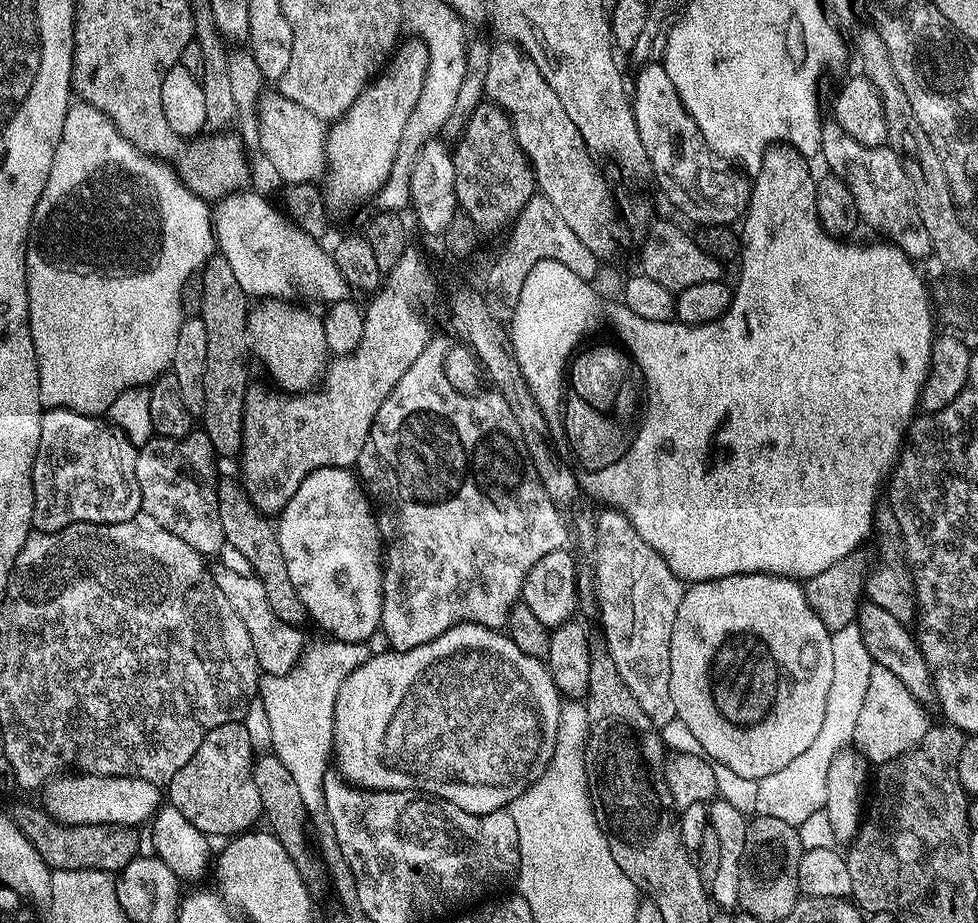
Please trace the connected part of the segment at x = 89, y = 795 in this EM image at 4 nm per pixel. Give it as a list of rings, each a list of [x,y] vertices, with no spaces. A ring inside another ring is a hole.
[[[61,774],[43,785],[39,793],[43,811],[58,824],[130,824],[151,821],[162,804],[157,785],[138,776]],[[44,803],[44,804],[43,804]]]

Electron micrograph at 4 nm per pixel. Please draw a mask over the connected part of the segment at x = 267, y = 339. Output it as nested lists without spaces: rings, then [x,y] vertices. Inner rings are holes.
[[[253,307],[248,313],[248,342],[255,357],[257,354],[288,394],[313,391],[330,360],[323,319],[296,308]]]

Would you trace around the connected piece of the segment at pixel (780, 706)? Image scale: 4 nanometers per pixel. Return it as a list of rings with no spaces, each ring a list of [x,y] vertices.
[[[755,572],[754,574],[742,574],[741,576],[727,576],[726,578],[718,578],[717,580],[707,580],[701,584],[693,584],[685,591],[682,598],[682,606],[678,606],[678,618],[674,618],[674,630],[670,634],[670,698],[674,698],[674,710],[676,718],[686,722],[687,728],[698,738],[702,753],[712,764],[721,764],[726,766],[728,770],[734,770],[734,774],[740,775],[742,778],[758,781],[768,774],[775,774],[781,768],[789,765],[791,761],[803,754],[813,743],[813,739],[818,736],[818,730],[825,721],[826,698],[829,697],[830,682],[833,681],[833,654],[831,646],[832,633],[826,626],[822,626],[822,618],[818,618],[818,614],[814,614],[814,610],[810,610],[810,602],[806,602],[804,597],[804,586],[799,580],[789,580],[786,576],[768,576],[765,572]]]

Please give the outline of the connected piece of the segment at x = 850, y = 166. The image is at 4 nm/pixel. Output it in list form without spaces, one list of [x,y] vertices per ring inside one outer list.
[[[824,122],[820,125],[820,147],[819,155],[824,155],[824,164],[831,175],[836,176],[850,190],[850,195],[854,197],[854,206],[858,206],[858,214],[861,221],[869,224],[876,232],[881,232],[881,237],[886,238],[887,243],[897,244],[906,255],[913,258],[919,256],[932,256],[932,243],[930,234],[926,231],[926,226],[922,226],[922,218],[918,218],[918,206],[914,206],[914,194],[910,186],[910,178],[902,166],[900,156],[887,146],[862,146],[862,142],[854,142],[835,122]]]

